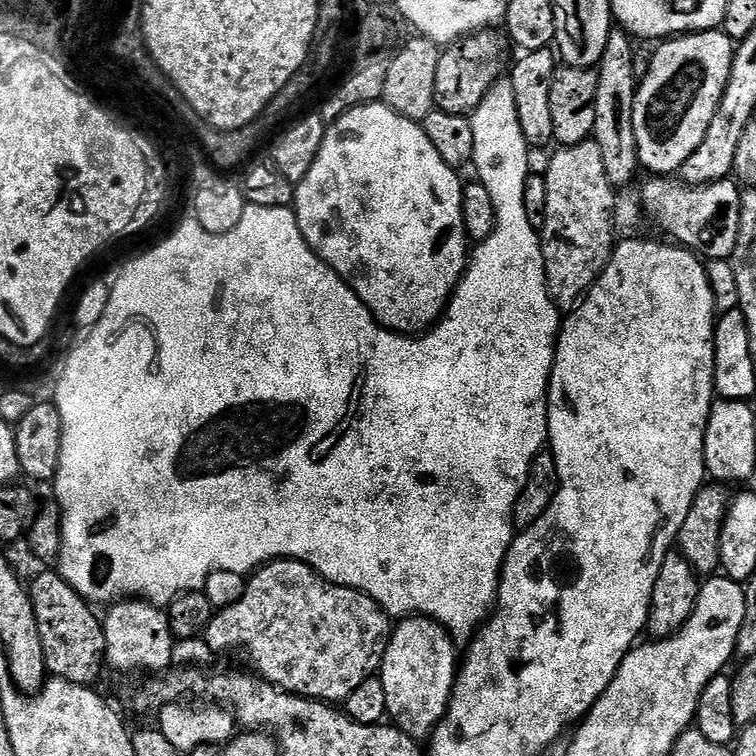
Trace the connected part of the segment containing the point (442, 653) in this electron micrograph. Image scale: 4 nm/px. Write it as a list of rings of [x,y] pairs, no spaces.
[[[410,616],[393,627],[378,673],[386,690],[386,716],[410,738],[424,742],[448,712],[458,675],[458,652],[448,631],[428,616]]]

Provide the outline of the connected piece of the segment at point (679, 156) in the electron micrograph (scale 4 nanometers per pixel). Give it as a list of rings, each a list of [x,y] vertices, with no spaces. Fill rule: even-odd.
[[[709,30],[707,32],[693,32],[691,34],[681,34],[675,38],[668,38],[660,46],[660,49],[657,47],[653,51],[650,72],[644,80],[639,81],[636,90],[636,97],[634,98],[634,138],[638,146],[641,169],[646,170],[646,168],[649,168],[649,173],[652,174],[676,174],[679,173],[680,168],[686,162],[686,158],[690,158],[690,154],[694,154],[694,150],[698,150],[698,146],[702,146],[702,142],[706,138],[706,130],[710,130],[710,122],[714,122],[714,114],[722,102],[722,94],[726,90],[726,82],[730,78],[734,41],[722,30]]]

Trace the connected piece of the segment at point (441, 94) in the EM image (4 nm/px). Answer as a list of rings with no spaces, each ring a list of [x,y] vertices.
[[[485,30],[464,36],[449,44],[440,53],[438,78],[434,78],[434,98],[439,111],[468,116],[486,98],[486,94],[506,72],[504,51],[510,48],[510,41],[503,31]]]

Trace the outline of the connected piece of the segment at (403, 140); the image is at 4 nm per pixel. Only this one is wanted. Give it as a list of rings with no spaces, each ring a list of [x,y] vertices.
[[[377,102],[358,106],[328,124],[328,133],[322,142],[322,150],[318,150],[318,158],[314,158],[310,174],[306,174],[306,178],[302,178],[302,182],[296,185],[294,211],[306,242],[316,251],[317,256],[323,258],[352,287],[354,294],[358,294],[358,298],[372,311],[372,316],[383,327],[401,334],[420,334],[431,329],[443,316],[452,293],[460,284],[460,279],[464,277],[464,270],[470,259],[470,241],[462,218],[464,184],[462,179],[460,180],[460,175],[457,169],[442,162],[442,154],[434,150],[434,142],[426,138],[423,127],[417,121],[408,120],[387,104]]]

